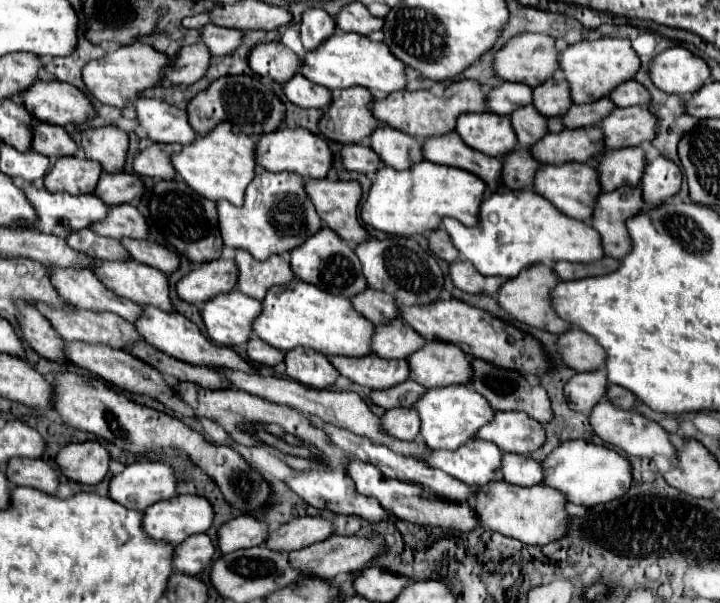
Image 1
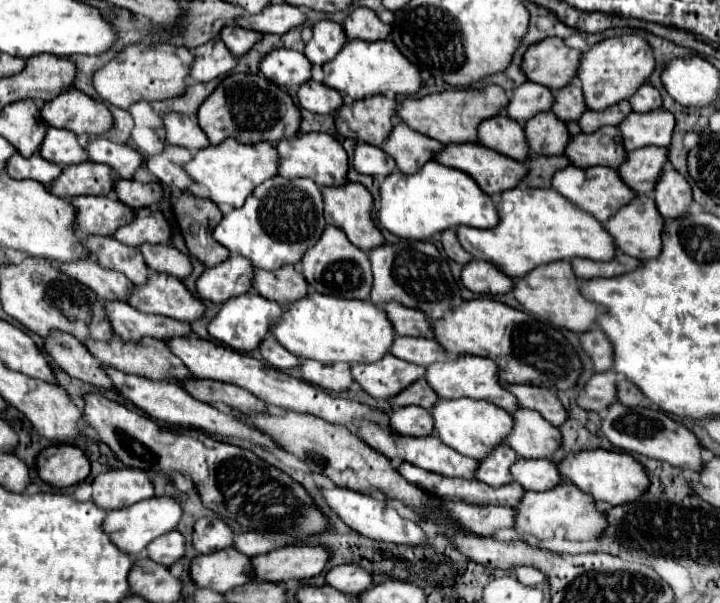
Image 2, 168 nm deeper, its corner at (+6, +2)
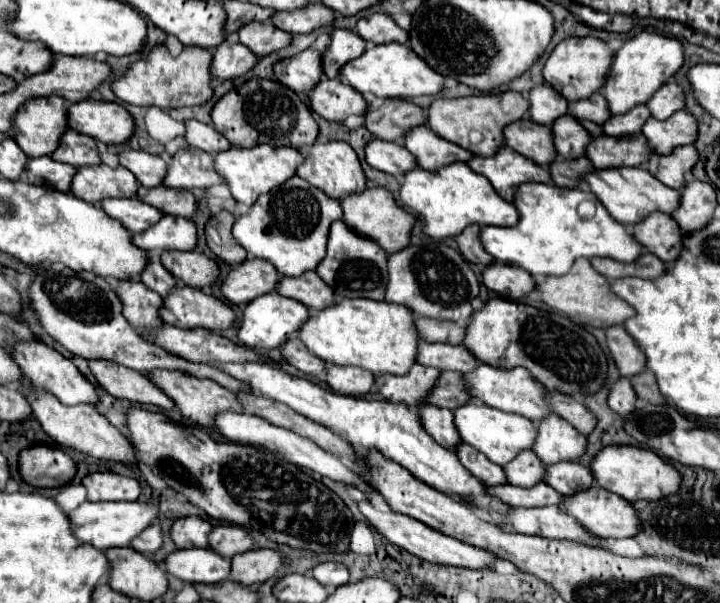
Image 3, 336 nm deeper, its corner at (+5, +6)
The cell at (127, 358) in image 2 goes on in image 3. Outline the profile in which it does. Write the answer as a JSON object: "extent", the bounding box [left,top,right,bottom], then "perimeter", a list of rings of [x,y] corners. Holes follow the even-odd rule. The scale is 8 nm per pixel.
{"extent":[145,369,245,431],"perimeter":[[[165,369],[151,371],[151,373],[145,373],[145,375],[149,379],[153,379],[155,385],[161,387],[175,401],[175,405],[179,407],[183,417],[187,417],[187,419],[191,419],[191,421],[207,427],[207,429],[215,431],[215,415],[219,415],[223,411],[241,411],[241,413],[245,413],[245,409],[239,403],[237,395],[231,393],[229,389],[213,383],[211,379],[195,379],[191,375],[185,375],[185,373],[179,373],[179,371],[165,371]]]}

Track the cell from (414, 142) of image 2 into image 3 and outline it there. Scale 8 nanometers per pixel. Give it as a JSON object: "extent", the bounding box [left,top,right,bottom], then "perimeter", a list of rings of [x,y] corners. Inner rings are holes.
{"extent":[405,127,473,171],"perimeter":[[[415,127],[405,135],[405,147],[417,157],[419,167],[427,171],[437,171],[437,167],[447,167],[455,161],[467,163],[473,159],[463,147],[441,139],[429,127]]]}

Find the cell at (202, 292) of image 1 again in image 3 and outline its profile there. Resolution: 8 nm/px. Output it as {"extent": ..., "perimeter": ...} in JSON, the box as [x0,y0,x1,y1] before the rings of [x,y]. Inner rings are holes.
{"extent":[223,259,281,305],"perimeter":[[[247,259],[241,265],[231,267],[223,281],[223,295],[235,305],[247,305],[251,299],[275,291],[281,275],[265,259]]]}

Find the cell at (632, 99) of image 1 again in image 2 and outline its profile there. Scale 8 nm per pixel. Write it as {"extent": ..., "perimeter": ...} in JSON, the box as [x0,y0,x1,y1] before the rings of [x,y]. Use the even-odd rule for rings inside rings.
{"extent":[628,83,662,111],"perimeter":[[[644,83],[634,95],[632,99],[628,99],[632,105],[632,111],[652,111],[658,109],[662,105],[660,93],[656,87],[652,87],[650,83]]]}

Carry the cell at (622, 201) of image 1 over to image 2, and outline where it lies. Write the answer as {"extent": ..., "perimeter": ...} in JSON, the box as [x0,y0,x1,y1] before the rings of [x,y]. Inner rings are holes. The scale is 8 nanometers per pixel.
{"extent":[604,195,664,259],"perimeter":[[[636,195],[630,203],[620,207],[616,211],[616,215],[612,215],[604,223],[604,229],[612,235],[618,251],[622,251],[630,257],[636,257],[636,259],[652,259],[662,249],[662,239],[660,239],[660,231],[664,227],[662,223],[664,223],[664,219],[660,219],[660,213],[658,213],[654,201],[646,195]]]}

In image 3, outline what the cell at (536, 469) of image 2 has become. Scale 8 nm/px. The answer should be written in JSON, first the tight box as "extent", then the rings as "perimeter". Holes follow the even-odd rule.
{"extent":[545,463,593,495],"perimeter":[[[555,463],[545,467],[545,483],[555,487],[563,495],[575,495],[575,491],[585,491],[587,487],[593,485],[593,473],[581,463]]]}

